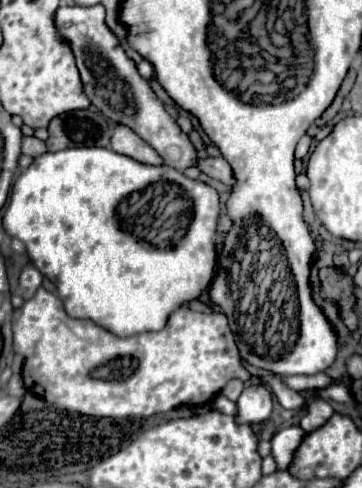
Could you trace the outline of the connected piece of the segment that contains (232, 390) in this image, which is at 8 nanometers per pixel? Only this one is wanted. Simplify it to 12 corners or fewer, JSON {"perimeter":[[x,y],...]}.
{"perimeter":[[229,381],[225,385],[225,395],[237,401],[243,391],[243,381]]}

